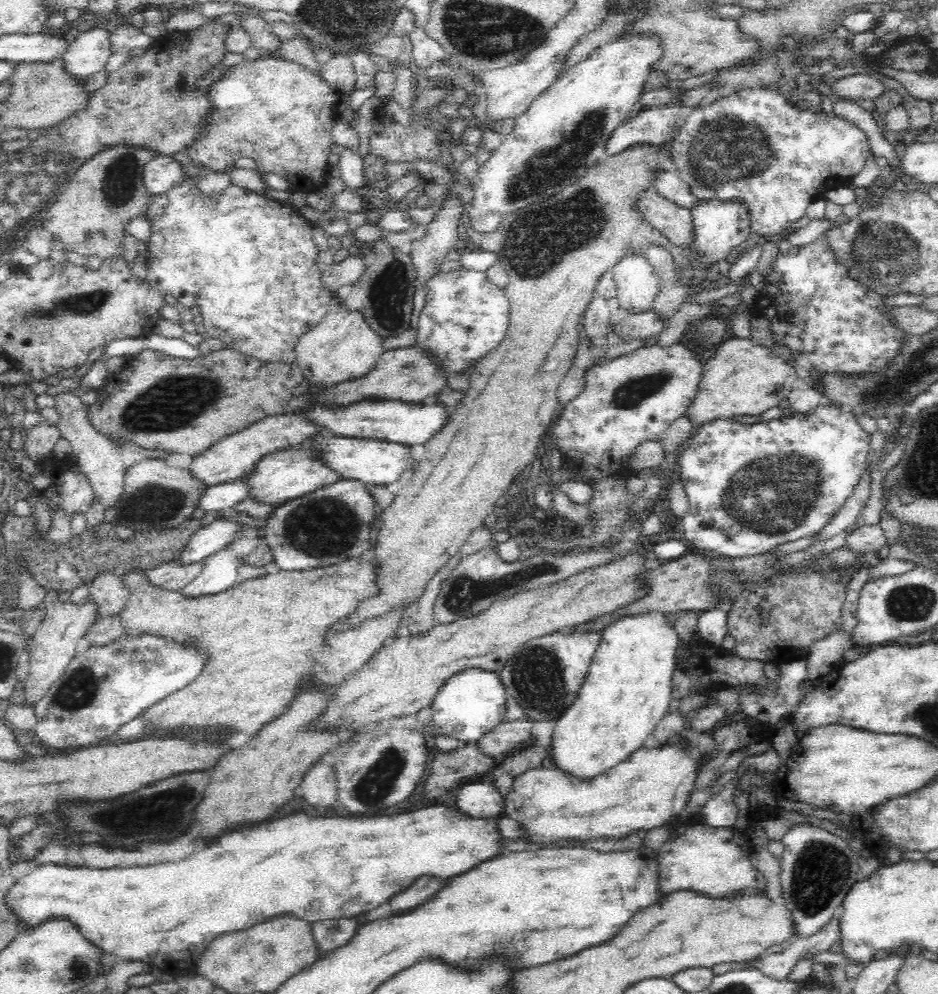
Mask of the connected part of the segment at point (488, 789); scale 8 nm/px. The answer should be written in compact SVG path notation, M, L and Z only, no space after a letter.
M466 783L457 790L456 808L474 817L499 816L504 811L504 798L495 786Z

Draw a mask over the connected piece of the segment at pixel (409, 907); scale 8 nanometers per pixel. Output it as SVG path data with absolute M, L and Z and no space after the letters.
M420 878L400 896L394 896L390 901L392 916L403 915L413 911L421 904L428 902L435 894L442 890L442 883L438 879Z

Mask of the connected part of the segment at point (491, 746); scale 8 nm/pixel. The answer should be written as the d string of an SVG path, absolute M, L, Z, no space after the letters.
M526 717L511 722L501 722L490 734L482 737L478 743L481 749L492 756L508 754L516 748L526 746L534 738L534 722Z

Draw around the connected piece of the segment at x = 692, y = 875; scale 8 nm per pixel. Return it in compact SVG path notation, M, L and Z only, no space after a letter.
M686 824L686 830L678 836L672 836L656 854L660 869L660 886L664 892L694 889L708 896L728 896L740 888L758 888L766 886L764 875L757 870L748 852L736 842L731 829L700 824Z

